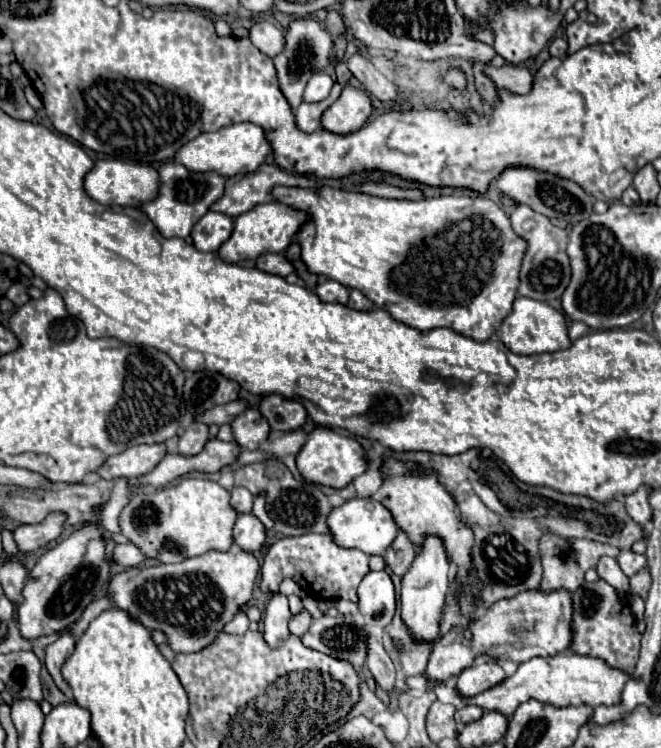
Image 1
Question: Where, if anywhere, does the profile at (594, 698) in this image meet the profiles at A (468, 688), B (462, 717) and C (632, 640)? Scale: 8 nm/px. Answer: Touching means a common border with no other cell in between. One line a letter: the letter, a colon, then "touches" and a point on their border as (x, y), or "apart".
A: touches (480, 691)
B: touches (475, 705)
C: touches (602, 659)

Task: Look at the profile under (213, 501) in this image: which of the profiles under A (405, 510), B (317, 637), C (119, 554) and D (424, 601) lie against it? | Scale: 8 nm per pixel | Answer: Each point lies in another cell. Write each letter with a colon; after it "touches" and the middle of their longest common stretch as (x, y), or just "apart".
A: apart
B: apart
C: touches (139, 549)
D: apart

